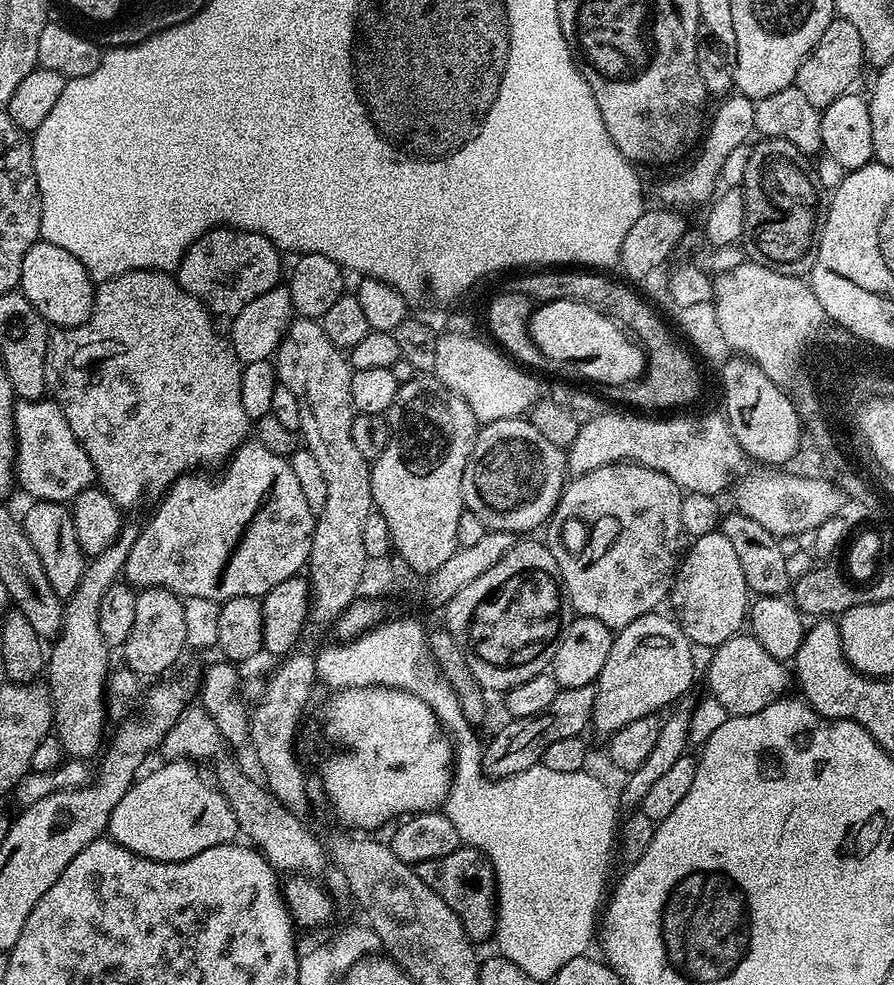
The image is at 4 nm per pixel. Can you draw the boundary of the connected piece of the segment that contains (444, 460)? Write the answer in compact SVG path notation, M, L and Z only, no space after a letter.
M418 374L410 382L402 384L388 408L386 419L388 441L380 457L371 465L372 503L375 511L386 518L386 526L390 526L393 549L406 558L414 571L431 574L457 549L458 518L466 511L462 498L462 474L474 450L478 421L467 402L432 374Z

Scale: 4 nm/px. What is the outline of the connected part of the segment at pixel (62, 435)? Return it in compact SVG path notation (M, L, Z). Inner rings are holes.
M51 398L38 400L20 400L12 409L12 428L16 432L16 475L18 488L32 495L33 501L49 500L59 504L76 499L82 490L93 487L96 471L86 454L86 450L74 438L74 430L70 430L70 422L66 422L64 409Z

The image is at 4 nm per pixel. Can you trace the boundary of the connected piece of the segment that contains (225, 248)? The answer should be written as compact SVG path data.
M212 228L206 234L197 236L193 244L180 257L180 264L174 269L174 275L182 290L186 290L208 309L213 317L218 315L236 316L248 302L266 294L281 283L280 256L278 249L269 242L267 236L254 234L246 228Z

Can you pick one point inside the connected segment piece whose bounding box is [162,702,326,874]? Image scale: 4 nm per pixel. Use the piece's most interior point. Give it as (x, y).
(275, 831)

